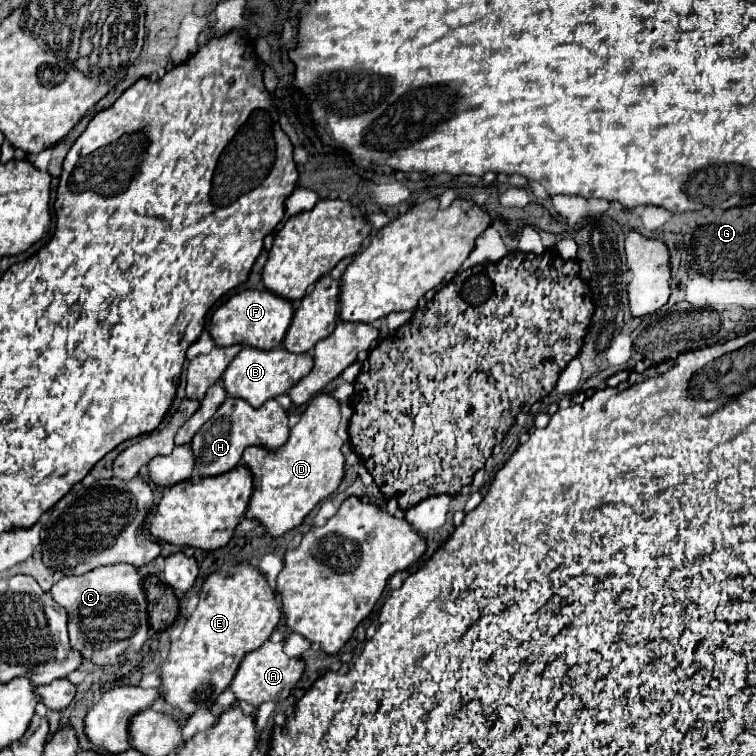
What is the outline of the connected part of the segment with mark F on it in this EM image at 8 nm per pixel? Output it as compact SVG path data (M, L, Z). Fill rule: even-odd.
M241 291L229 297L211 317L209 335L217 347L249 345L263 351L271 351L283 343L283 337L293 319L291 301L273 295L271 291Z

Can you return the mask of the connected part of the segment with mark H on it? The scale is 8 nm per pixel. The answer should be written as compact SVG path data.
M227 397L225 403L217 409L217 413L195 433L191 441L191 449L195 455L195 473L203 477L215 477L221 475L241 463L241 455L247 447L267 447L267 449L279 449L285 445L289 437L287 427L287 411L275 401L267 401L263 407L255 409L243 399Z

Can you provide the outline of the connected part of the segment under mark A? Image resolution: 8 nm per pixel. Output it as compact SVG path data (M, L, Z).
M265 641L259 649L255 649L253 653L249 653L243 659L243 663L241 663L241 667L239 667L239 671L237 671L237 675L235 675L233 683L231 683L231 691L237 697L237 701L247 701L247 703L251 703L255 707L265 703L265 701L277 703L277 701L283 701L283 699L287 699L291 695L291 691L295 689L297 681L303 675L303 669L305 669L305 663L301 659L287 657L283 653L281 643Z

